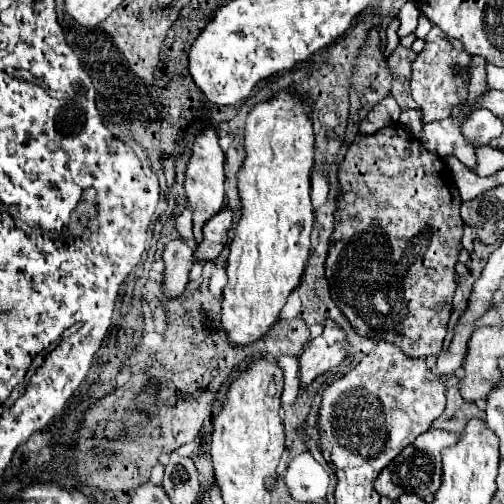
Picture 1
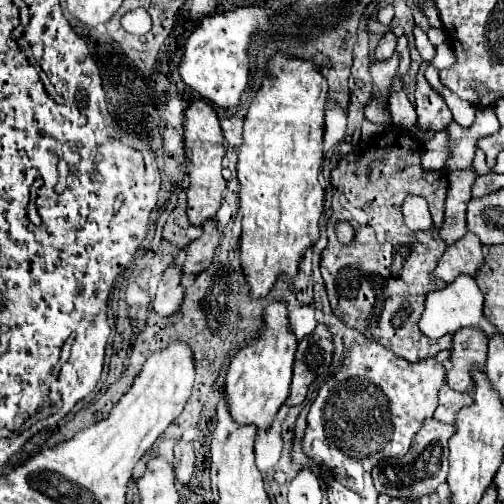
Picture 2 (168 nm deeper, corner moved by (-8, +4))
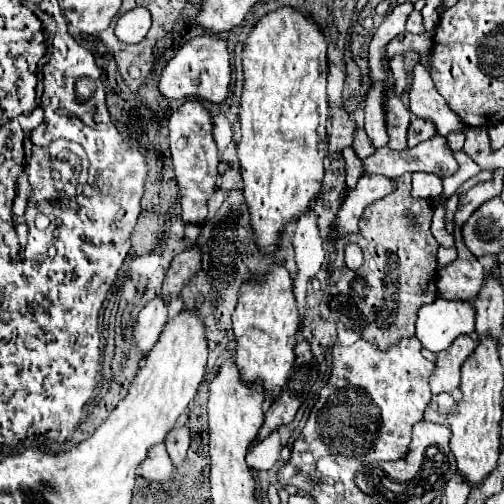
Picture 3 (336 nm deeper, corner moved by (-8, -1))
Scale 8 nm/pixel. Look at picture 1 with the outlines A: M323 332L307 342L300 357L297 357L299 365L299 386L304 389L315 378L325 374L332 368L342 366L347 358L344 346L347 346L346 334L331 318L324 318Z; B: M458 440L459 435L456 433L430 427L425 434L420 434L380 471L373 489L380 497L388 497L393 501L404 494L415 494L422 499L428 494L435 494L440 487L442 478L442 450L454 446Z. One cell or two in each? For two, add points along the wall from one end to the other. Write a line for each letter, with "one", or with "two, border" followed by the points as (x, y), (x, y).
A: one
B: one

